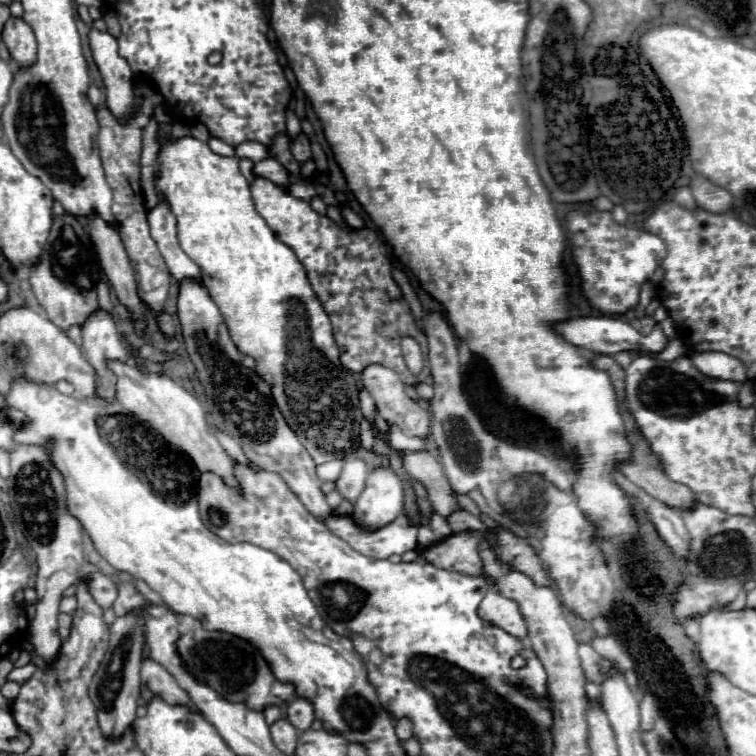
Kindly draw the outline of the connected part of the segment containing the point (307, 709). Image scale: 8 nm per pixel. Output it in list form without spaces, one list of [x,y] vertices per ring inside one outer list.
[[[297,696],[289,704],[287,718],[299,732],[305,732],[307,728],[311,728],[311,722],[315,720],[315,708],[307,698],[299,698]]]

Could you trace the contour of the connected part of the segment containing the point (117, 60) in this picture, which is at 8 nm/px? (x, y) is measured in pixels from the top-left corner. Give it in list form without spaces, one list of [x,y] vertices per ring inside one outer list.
[[[91,30],[89,44],[93,50],[93,60],[101,72],[107,90],[107,108],[125,120],[133,112],[133,70],[125,58],[119,56],[117,38],[109,32]]]

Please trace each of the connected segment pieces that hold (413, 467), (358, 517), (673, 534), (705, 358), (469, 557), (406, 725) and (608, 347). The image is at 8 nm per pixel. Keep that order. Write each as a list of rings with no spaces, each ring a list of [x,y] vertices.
[[[403,450],[399,452],[403,470],[427,492],[431,510],[443,518],[449,518],[453,512],[461,510],[461,504],[455,498],[455,492],[445,476],[443,466],[429,450]]]
[[[377,466],[353,506],[353,518],[363,528],[381,528],[403,512],[403,482],[389,466]]]
[[[651,500],[649,508],[649,520],[655,524],[659,536],[673,548],[673,552],[683,558],[689,548],[689,532],[679,516],[677,510],[667,508],[661,500]]]
[[[701,352],[701,354],[693,354],[691,360],[709,378],[731,380],[741,384],[747,380],[747,368],[743,366],[743,362],[723,352]]]
[[[457,532],[443,540],[441,544],[421,550],[421,556],[425,556],[427,562],[435,564],[437,568],[447,568],[453,572],[463,572],[471,576],[483,574],[483,564],[477,554],[477,546],[483,540],[479,532]]]
[[[403,718],[403,720],[397,720],[397,724],[395,724],[395,732],[397,732],[397,738],[399,738],[401,742],[409,740],[409,738],[413,736],[413,728],[411,728],[411,722],[409,722],[407,718]]]
[[[577,316],[555,324],[555,332],[565,338],[565,342],[573,344],[575,348],[581,348],[585,352],[595,354],[619,354],[619,352],[643,352],[643,354],[657,354],[663,352],[669,344],[669,338],[663,334],[663,330],[655,328],[651,334],[637,332],[629,322],[621,318],[609,318],[609,316]]]

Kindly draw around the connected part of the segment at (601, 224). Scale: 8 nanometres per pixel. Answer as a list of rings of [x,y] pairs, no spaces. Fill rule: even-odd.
[[[571,210],[565,216],[567,232],[573,244],[573,262],[581,272],[581,292],[587,302],[603,314],[625,314],[639,304],[645,282],[651,280],[655,268],[663,262],[667,248],[659,236],[617,224],[611,212]]]

